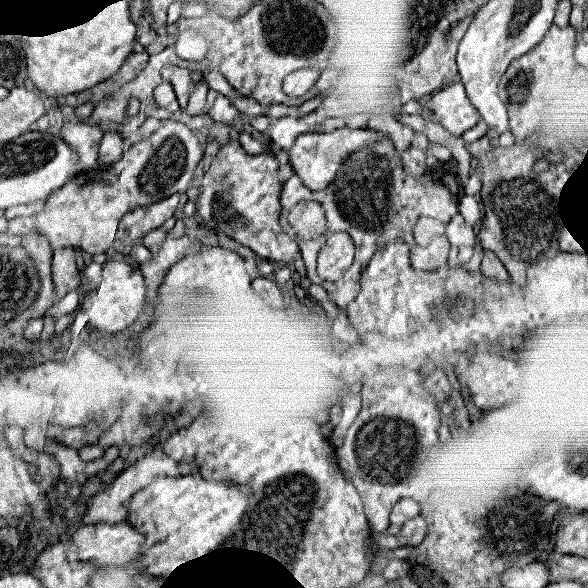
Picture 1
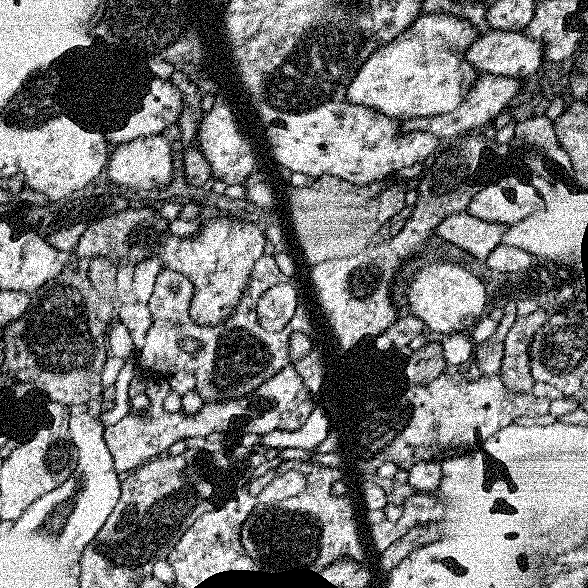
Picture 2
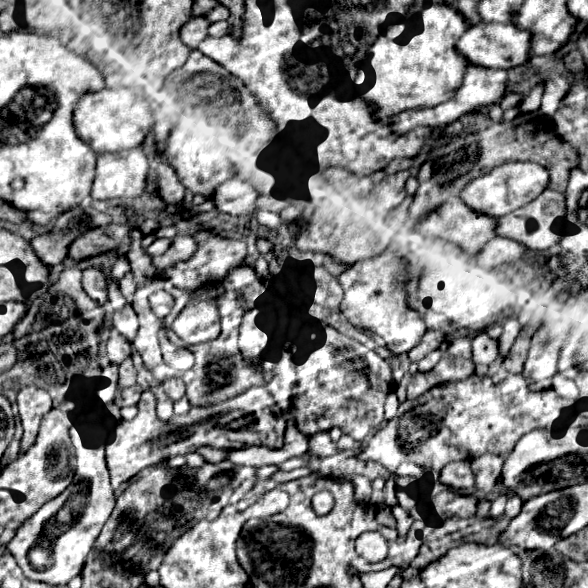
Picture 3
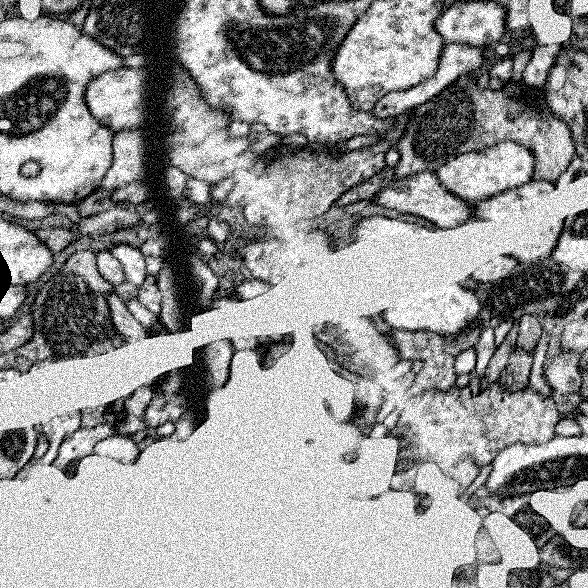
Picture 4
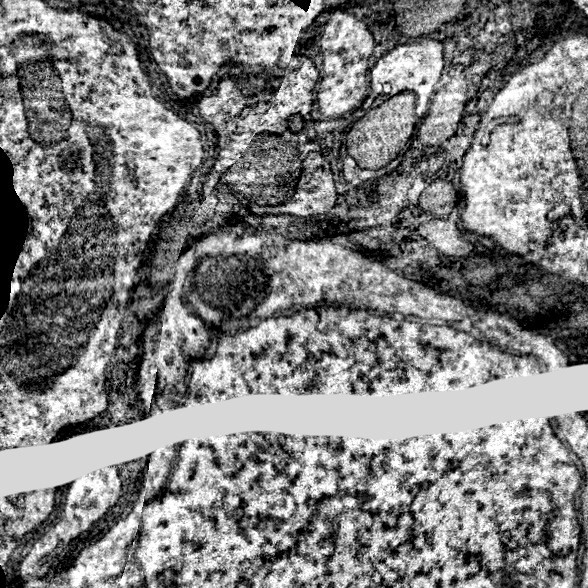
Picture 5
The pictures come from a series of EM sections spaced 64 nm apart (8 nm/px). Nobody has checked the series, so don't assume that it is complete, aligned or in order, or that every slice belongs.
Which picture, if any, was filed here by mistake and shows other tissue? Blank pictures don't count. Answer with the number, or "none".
5

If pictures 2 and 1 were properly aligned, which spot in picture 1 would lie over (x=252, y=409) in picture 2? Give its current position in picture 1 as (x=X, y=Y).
(x=346, y=151)

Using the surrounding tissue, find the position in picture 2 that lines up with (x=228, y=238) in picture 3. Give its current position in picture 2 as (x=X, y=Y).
(x=243, y=223)

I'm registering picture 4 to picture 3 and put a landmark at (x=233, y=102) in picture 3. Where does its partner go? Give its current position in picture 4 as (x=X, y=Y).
(x=183, y=84)

